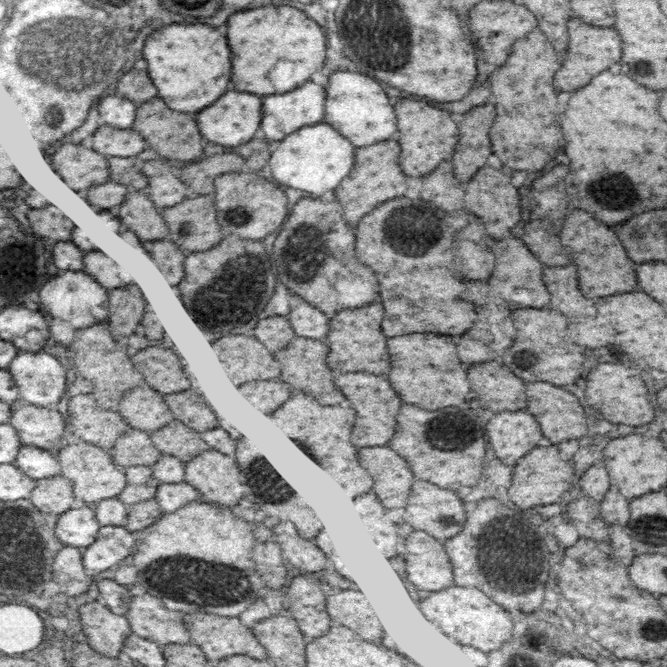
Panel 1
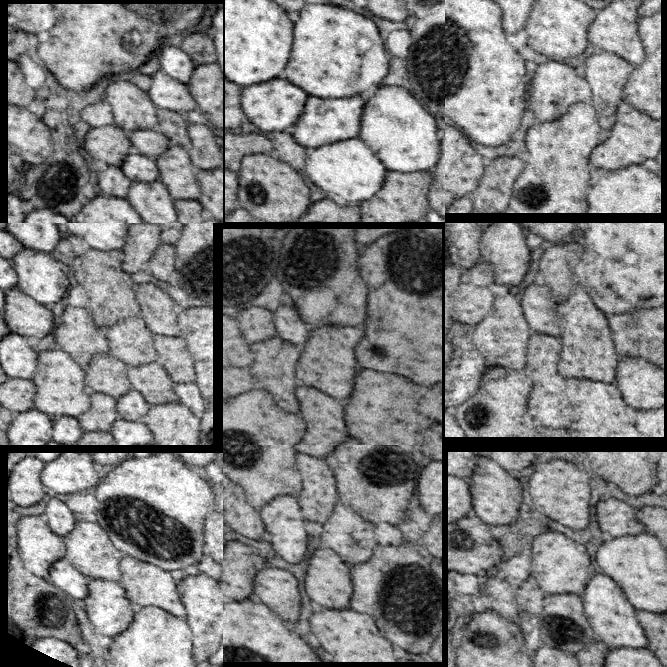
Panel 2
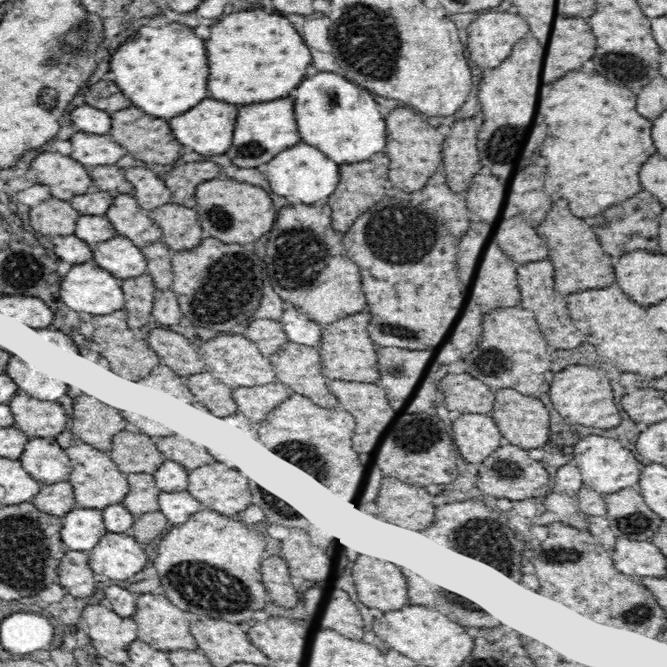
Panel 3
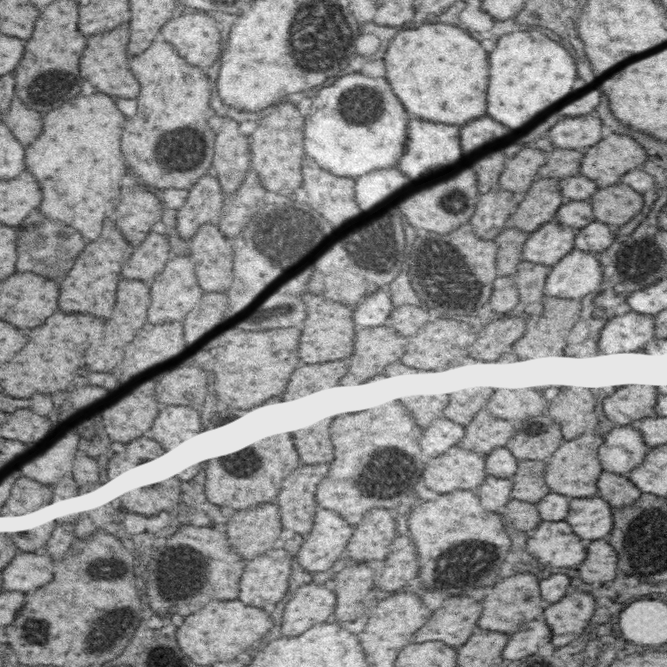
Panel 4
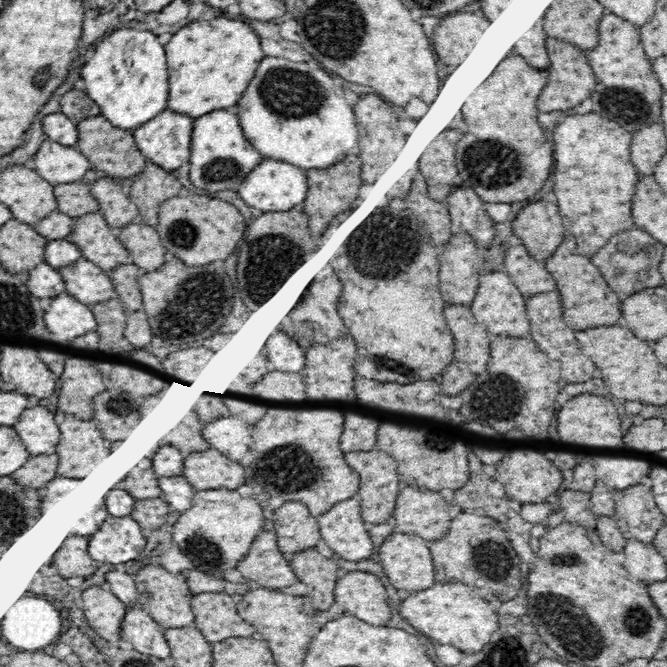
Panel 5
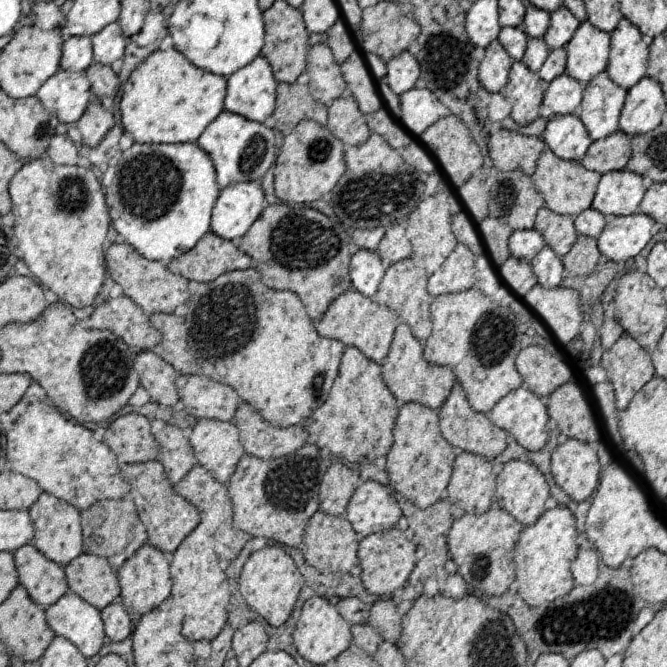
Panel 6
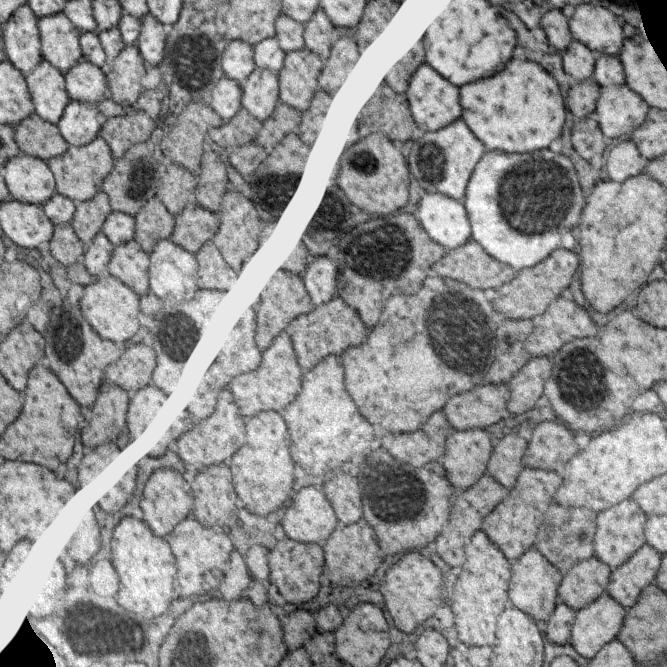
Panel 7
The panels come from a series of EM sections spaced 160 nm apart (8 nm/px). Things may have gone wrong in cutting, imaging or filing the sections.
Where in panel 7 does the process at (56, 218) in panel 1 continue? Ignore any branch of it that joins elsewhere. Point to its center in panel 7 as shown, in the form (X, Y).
(254, 8)

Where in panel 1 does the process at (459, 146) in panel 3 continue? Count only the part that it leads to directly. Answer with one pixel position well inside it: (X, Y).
(475, 147)

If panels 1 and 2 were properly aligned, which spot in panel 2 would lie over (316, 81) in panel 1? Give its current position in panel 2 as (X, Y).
(374, 96)

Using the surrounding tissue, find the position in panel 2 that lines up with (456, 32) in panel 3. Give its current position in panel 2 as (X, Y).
(521, 68)

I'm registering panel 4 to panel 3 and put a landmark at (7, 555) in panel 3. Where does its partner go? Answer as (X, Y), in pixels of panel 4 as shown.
(661, 546)

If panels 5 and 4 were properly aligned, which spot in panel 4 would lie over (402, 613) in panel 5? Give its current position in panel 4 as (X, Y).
(273, 627)

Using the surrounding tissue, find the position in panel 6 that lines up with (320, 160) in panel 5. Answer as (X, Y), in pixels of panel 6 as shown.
(189, 241)

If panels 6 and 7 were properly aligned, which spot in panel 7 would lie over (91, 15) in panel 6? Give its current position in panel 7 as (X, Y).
(599, 31)

